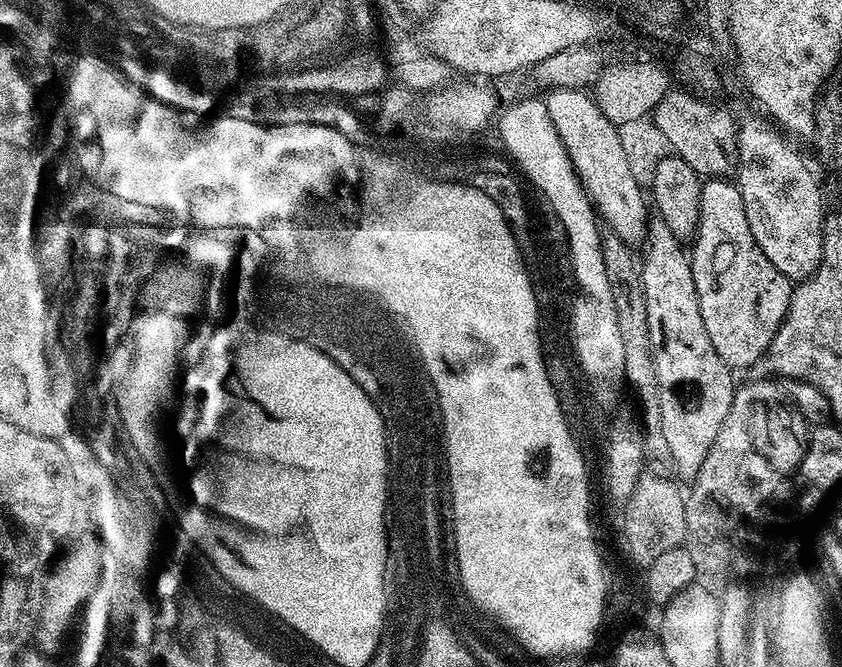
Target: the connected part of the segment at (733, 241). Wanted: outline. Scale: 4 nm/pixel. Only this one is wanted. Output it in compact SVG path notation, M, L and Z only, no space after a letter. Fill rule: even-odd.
M708 178L703 181L702 206L692 246L690 259L694 286L698 290L698 307L702 309L702 323L706 325L706 334L710 334L710 342L714 342L714 350L718 350L718 358L733 370L748 368L759 360L761 363L772 345L774 334L778 334L780 324L786 318L794 284L759 248L746 218L742 194L731 179Z

